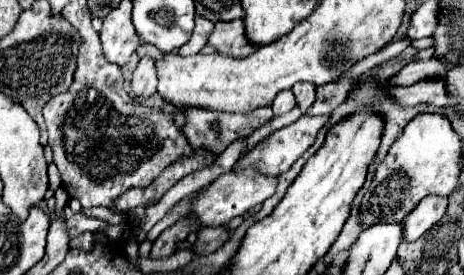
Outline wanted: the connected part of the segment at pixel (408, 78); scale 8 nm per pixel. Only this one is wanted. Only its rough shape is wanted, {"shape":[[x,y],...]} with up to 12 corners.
{"shape":[[444,59],[404,65],[388,79],[390,85],[414,85],[448,69]]}

